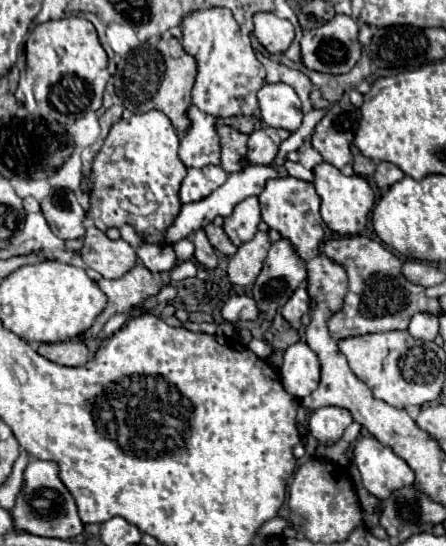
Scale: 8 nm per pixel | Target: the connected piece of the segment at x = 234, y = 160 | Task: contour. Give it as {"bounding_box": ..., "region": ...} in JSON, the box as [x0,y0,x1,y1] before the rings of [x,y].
{"bounding_box":[216,124,246,172],"region":[[[218,124],[216,132],[220,134],[222,144],[222,168],[226,172],[234,172],[240,168],[240,158],[246,154],[246,134],[228,124]]]}

